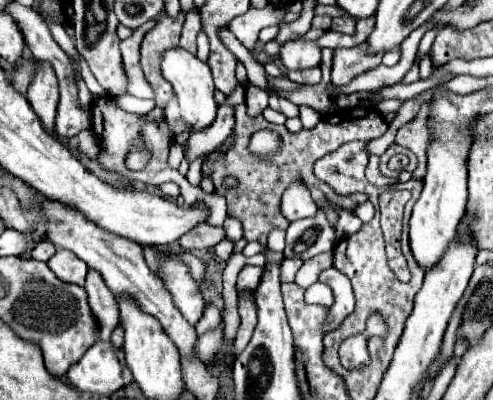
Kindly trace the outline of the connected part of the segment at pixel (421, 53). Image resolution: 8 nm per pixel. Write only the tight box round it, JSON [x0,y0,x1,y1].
[417,25,446,60]

